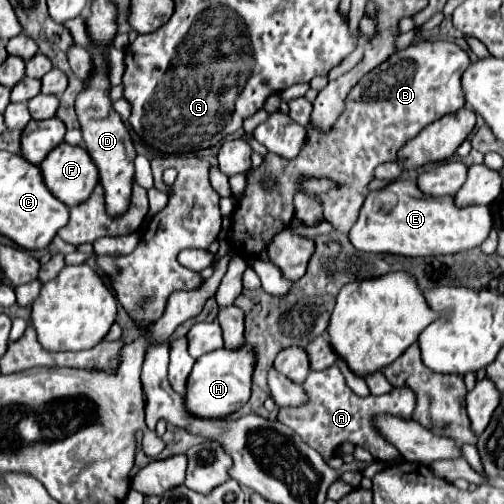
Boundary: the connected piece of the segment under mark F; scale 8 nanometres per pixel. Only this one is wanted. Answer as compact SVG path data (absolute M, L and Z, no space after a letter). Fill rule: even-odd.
M59 143L47 157L45 161L39 165L45 185L49 187L49 191L53 195L57 195L57 199L61 199L67 207L75 207L85 203L85 199L89 199L89 195L93 193L95 185L99 183L99 171L97 165L93 163L93 159L89 157L89 153L79 147L79 145L69 145L69 143Z

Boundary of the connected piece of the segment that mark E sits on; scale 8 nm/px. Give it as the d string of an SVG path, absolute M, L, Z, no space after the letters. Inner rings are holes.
M393 181L387 191L393 191L399 201L391 211L379 211L375 205L377 193L371 191L359 211L357 221L349 229L349 241L359 251L367 253L393 253L405 257L437 257L469 251L479 247L493 225L493 217L487 207L473 205L459 209L453 197L429 197L423 195L411 181Z

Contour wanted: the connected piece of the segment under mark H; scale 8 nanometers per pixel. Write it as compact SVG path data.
M249 343L241 345L239 349L217 349L209 355L203 355L195 361L195 367L187 381L187 395L185 403L187 409L203 419L227 417L239 411L251 397L251 383L253 383L253 363L255 363L253 347Z

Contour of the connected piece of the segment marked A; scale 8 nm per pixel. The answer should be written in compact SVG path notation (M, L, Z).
M333 365L325 371L311 371L309 377L305 379L303 387L309 395L309 403L303 407L297 407L297 409L283 407L279 411L279 421L287 427L293 427L293 431L297 431L305 443L309 443L313 449L317 449L321 455L325 455L325 459L333 457L335 449L343 441L351 441L355 445L369 447L369 453L377 461L387 461L387 459L399 457L399 451L391 443L387 443L373 427L373 417L377 413L395 413L403 419L411 419L411 413L415 409L415 393L413 391L403 387L403 389L391 389L391 393L381 395L381 397L375 397L375 395L357 397L347 387L345 377L337 365Z

